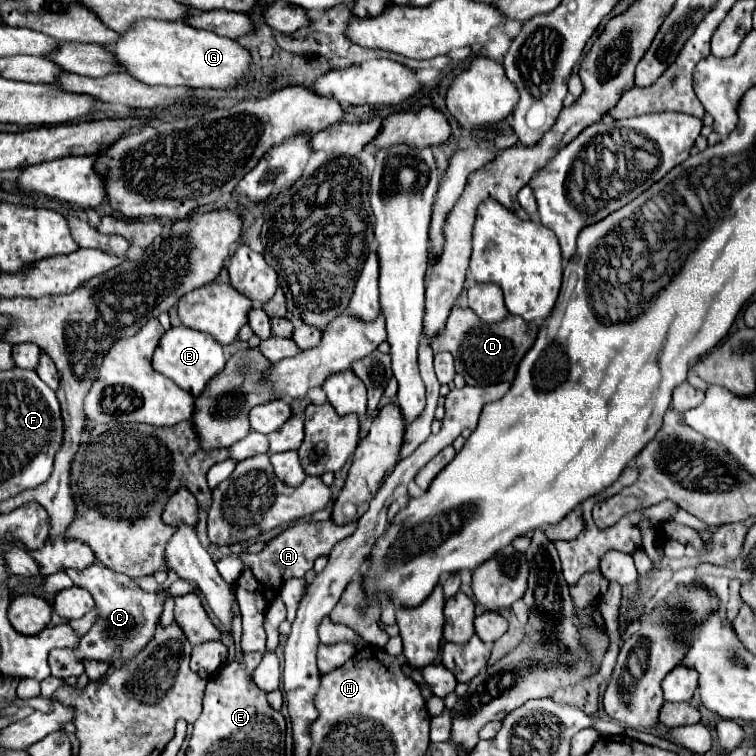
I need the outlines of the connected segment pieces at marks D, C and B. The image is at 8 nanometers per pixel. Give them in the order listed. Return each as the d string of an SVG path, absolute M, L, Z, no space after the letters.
M452 307L444 331L438 333L432 341L432 349L434 353L450 351L454 355L456 373L460 373L466 379L466 385L488 387L502 381L514 381L518 363L534 345L536 335L538 325L524 321L522 317L508 315L504 321L490 325L478 319L476 313L472 313L472 309L468 307Z
M94 563L94 565L90 565L88 569L82 569L82 571L66 569L66 575L78 587L84 587L84 589L88 589L92 593L92 597L96 601L96 611L98 611L98 621L82 637L80 647L76 647L76 649L52 649L52 653L48 655L48 665L52 669L52 677L60 677L60 679L66 679L66 681L70 681L72 677L78 677L80 673L84 673L82 659L98 659L98 661L112 663L118 657L130 659L130 657L138 655L144 649L144 645L154 637L156 623L158 623L158 619L162 615L166 595L168 593L180 595L180 593L194 593L196 591L196 585L178 579L174 585L170 585L168 591L146 593L134 581L130 581L128 585L116 583L114 571L106 569L100 563Z
M184 325L168 329L164 333L164 337L160 339L154 355L152 355L154 371L166 375L180 389L188 391L194 397L198 397L202 393L206 383L214 375L218 375L224 369L224 365L226 365L226 359L224 359L224 353L222 353L222 345L216 339L212 339L212 335L200 333L198 329L188 329Z

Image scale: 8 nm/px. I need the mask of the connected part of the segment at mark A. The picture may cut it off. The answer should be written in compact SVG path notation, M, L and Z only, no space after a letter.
M330 519L326 521L300 521L294 527L284 529L278 537L270 539L270 543L264 547L264 551L252 555L252 553L240 553L240 559L244 563L242 575L236 579L236 597L240 603L240 613L242 613L242 625L244 625L244 635L240 641L240 649L244 653L250 651L262 651L266 645L266 633L262 627L264 621L264 611L268 607L268 601L276 597L280 587L284 585L284 579L292 577L304 577L306 571L314 567L314 561L322 555L330 555L332 545L338 541L350 537L356 531L356 525L332 525Z

